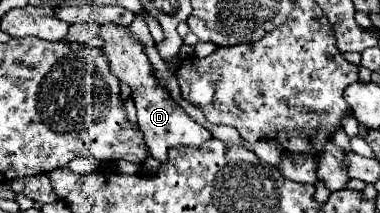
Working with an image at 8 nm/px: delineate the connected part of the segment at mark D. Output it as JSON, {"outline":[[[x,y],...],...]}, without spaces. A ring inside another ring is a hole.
{"outline":[[[103,25],[101,37],[105,41],[105,55],[109,59],[111,71],[113,75],[119,77],[119,81],[127,83],[131,87],[131,95],[135,99],[137,105],[137,119],[139,119],[139,129],[145,135],[145,145],[149,147],[151,157],[159,159],[161,163],[165,163],[167,159],[167,149],[171,147],[179,147],[179,145],[193,145],[193,147],[201,147],[205,141],[211,141],[213,135],[209,129],[205,129],[203,125],[195,123],[171,97],[169,93],[161,87],[161,83],[155,79],[153,67],[143,51],[143,47],[133,41],[127,33],[127,27],[121,25]]]}

